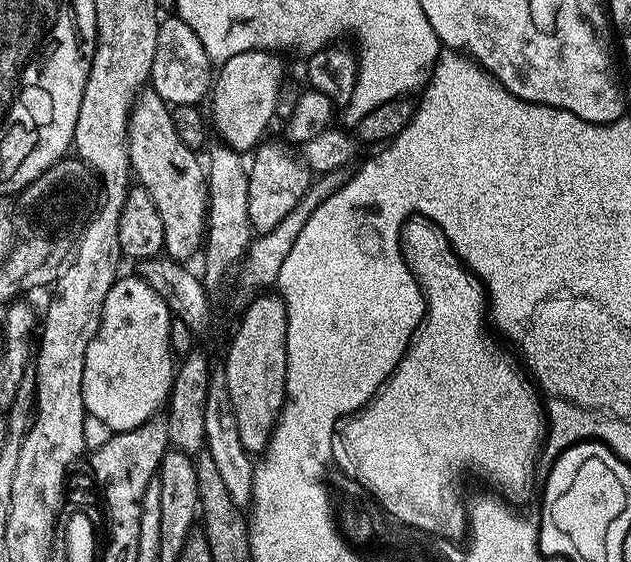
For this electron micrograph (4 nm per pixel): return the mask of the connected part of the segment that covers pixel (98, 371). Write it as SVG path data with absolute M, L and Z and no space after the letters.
M138 275L132 277L120 276L116 280L115 285L109 291L109 295L105 295L105 303L103 304L103 314L99 320L97 331L93 335L93 339L89 343L89 347L85 351L85 371L83 372L83 405L87 408L88 414L92 418L95 417L101 424L107 428L107 431L124 433L133 427L137 427L141 423L145 423L150 417L156 416L156 413L162 403L168 400L169 394L173 388L173 365L171 369L171 360L173 354L170 345L170 323L173 313L169 308L168 302L161 295L157 295L157 291L153 291L153 287L149 287L149 283L145 283L143 278Z

